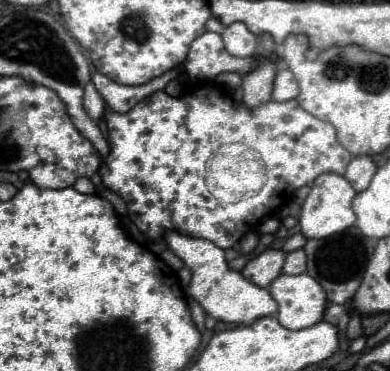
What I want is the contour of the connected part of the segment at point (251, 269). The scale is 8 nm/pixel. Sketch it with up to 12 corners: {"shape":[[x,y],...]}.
{"shape":[[269,248],[241,274],[269,286],[281,274],[285,252]]}

